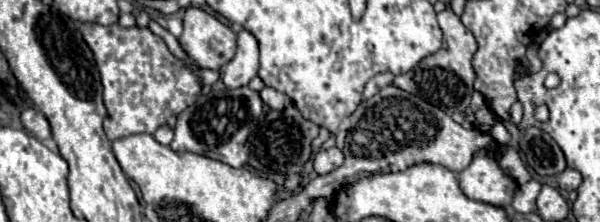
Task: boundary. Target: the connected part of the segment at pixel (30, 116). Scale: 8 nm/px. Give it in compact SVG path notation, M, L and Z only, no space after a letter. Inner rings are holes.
M30 108L30 110L22 112L20 118L22 118L22 126L24 126L28 132L32 132L38 140L46 140L46 138L52 136L50 124L48 124L48 120L46 120L46 116L44 116L42 112Z

